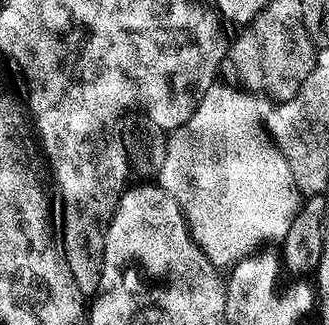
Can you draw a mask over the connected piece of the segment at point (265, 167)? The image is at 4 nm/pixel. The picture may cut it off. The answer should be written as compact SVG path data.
M212 84L202 95L194 115L167 134L166 163L162 163L158 184L183 214L192 242L210 264L224 271L253 256L259 245L268 247L271 241L283 242L300 210L302 194L294 183L294 175L290 175L290 165L268 136L265 102L241 88L220 84Z

